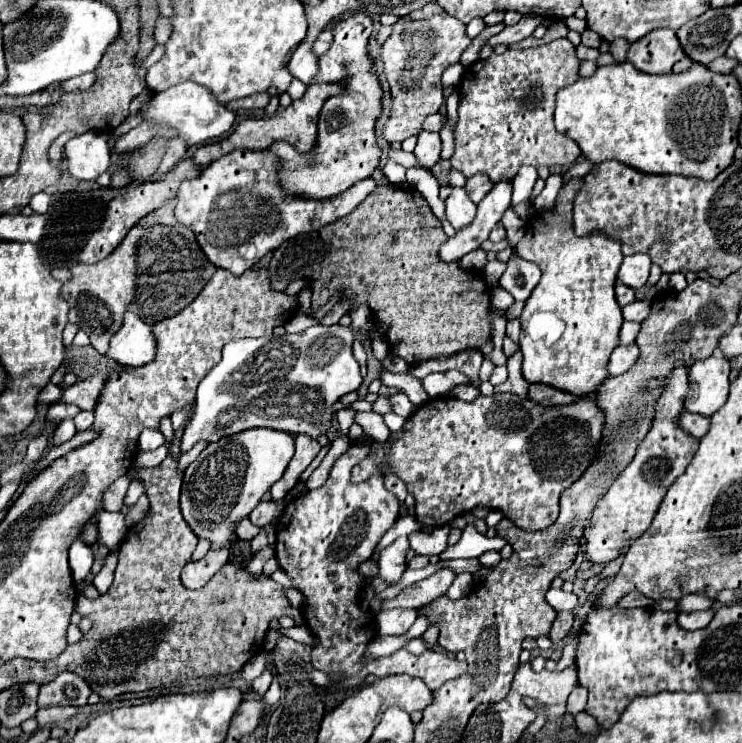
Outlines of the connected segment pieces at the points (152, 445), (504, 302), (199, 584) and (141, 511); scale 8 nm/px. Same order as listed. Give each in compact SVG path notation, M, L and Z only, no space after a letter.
M145 428L139 436L139 452L147 452L147 450L155 450L159 446L165 444L165 436L155 430L155 428Z
M497 286L492 291L491 304L499 310L506 311L507 308L513 304L513 298L507 294L506 290L503 290L500 286Z
M223 548L223 550L211 550L203 560L187 564L181 572L183 586L193 590L202 588L209 578L213 578L221 570L221 566L225 566L227 560L229 560L229 550Z
M144 493L131 508L129 513L125 516L126 526L131 528L139 523L147 514L149 510L149 499Z

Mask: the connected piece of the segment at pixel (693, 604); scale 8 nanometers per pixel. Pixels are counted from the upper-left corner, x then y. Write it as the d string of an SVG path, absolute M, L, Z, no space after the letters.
M689 594L679 600L679 612L697 612L697 610L709 610L715 602L703 594Z

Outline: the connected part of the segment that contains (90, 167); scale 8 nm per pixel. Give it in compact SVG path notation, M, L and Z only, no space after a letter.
M91 130L89 134L75 136L65 144L63 152L67 160L67 172L75 180L95 180L109 170L111 148L107 134Z

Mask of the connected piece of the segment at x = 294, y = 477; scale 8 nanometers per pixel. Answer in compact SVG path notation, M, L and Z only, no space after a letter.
M303 434L295 438L295 454L293 454L293 458L291 458L291 462L289 462L283 478L277 484L273 484L273 488L271 488L273 500L283 500L285 494L291 488L295 488L299 476L317 458L319 450L321 450L321 446L319 446L317 440L311 440L309 436L303 436Z

